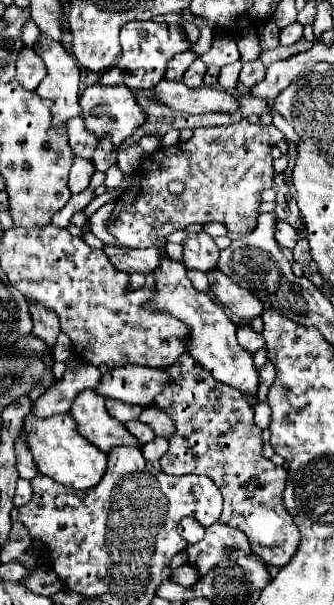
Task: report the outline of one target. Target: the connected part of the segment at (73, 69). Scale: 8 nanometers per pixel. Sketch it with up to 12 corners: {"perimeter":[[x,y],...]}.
{"perimeter":[[39,35],[35,53],[47,75],[35,89],[53,99],[53,123],[81,115],[79,65]]}

